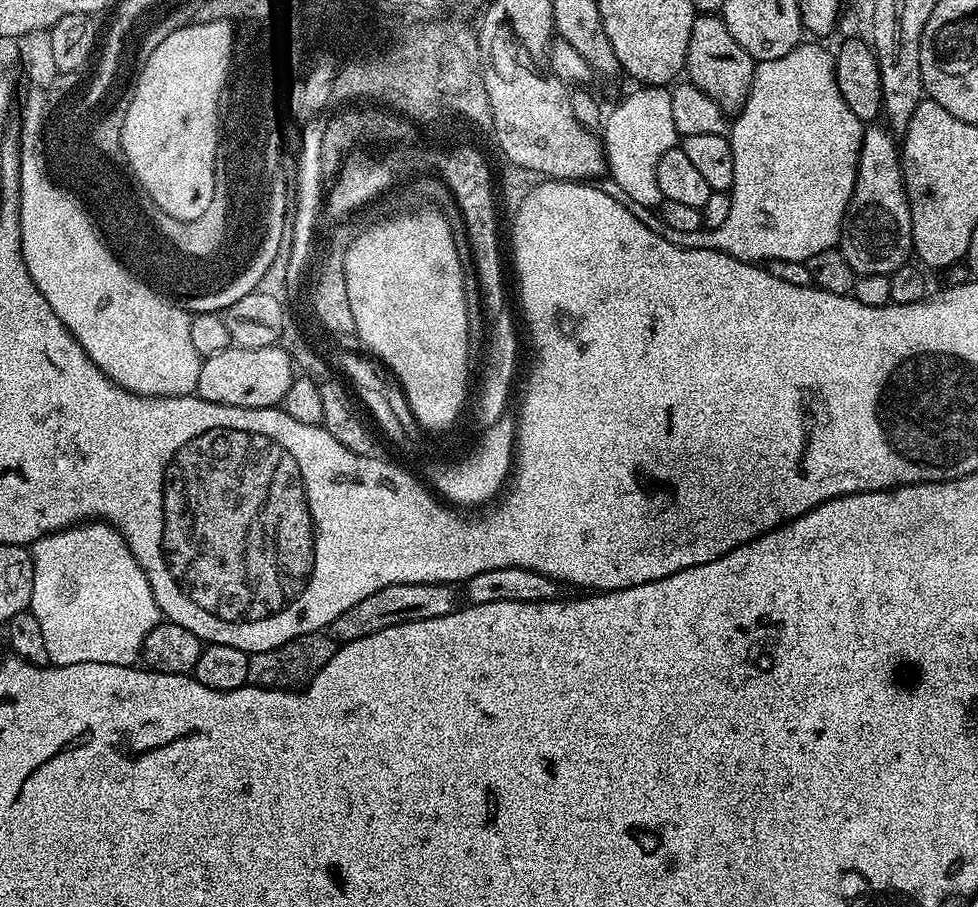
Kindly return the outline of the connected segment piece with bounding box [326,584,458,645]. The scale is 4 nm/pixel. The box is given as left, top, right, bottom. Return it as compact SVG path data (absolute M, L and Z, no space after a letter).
M395 584L394 586L386 586L366 598L362 598L362 602L354 602L354 606L350 606L350 610L338 614L338 618L334 618L334 622L328 624L326 631L336 641L337 645L349 644L358 638L378 634L378 630L386 630L390 626L422 622L457 611L456 596L458 600L457 589L447 584Z

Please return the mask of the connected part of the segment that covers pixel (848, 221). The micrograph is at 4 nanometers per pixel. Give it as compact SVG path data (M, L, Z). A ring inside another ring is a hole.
M872 122L865 127L854 190L844 211L844 221L840 223L838 247L846 262L850 262L852 269L861 276L890 276L903 264L909 263L913 255L912 219L908 195L904 193L902 154L897 137L883 123Z

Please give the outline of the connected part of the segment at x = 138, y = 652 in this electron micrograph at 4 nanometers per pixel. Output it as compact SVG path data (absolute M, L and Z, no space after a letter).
M81 522L71 528L62 528L59 532L51 532L31 545L32 561L34 562L34 590L32 591L32 602L30 611L34 618L38 618L38 626L42 626L42 638L46 638L46 654L53 665L77 664L78 662L106 662L114 666L135 665L141 659L144 651L144 643L154 630L156 624L161 623L162 617L160 607L154 598L154 590L150 590L150 582L138 566L134 554L128 549L128 544L120 536L120 533L111 524L103 522Z

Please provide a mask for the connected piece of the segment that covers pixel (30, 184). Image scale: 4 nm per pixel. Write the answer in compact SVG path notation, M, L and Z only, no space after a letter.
M33 157L20 159L20 249L24 255L26 266L30 270L30 278L34 278L34 286L38 286L38 290L44 295L46 302L50 302L50 310L54 310L54 314L66 326L66 330L70 330L70 334L82 346L82 350L86 350L86 354L98 365L104 375L119 388L125 388L128 392L136 392L140 396L193 395L198 386L202 358L198 354L198 350L194 350L194 342L190 342L192 316L178 305L171 304L160 297L152 286L145 283L139 275L129 273L124 276L124 272L120 272L120 268L116 268L116 264L112 264L112 260L108 260L108 252L104 252L104 248L95 244L92 228L86 230L86 222L82 222L83 218L84 216L77 214L76 208L68 205L68 200L63 200L60 195L54 193L54 190L49 189L46 182L43 181L38 164Z

